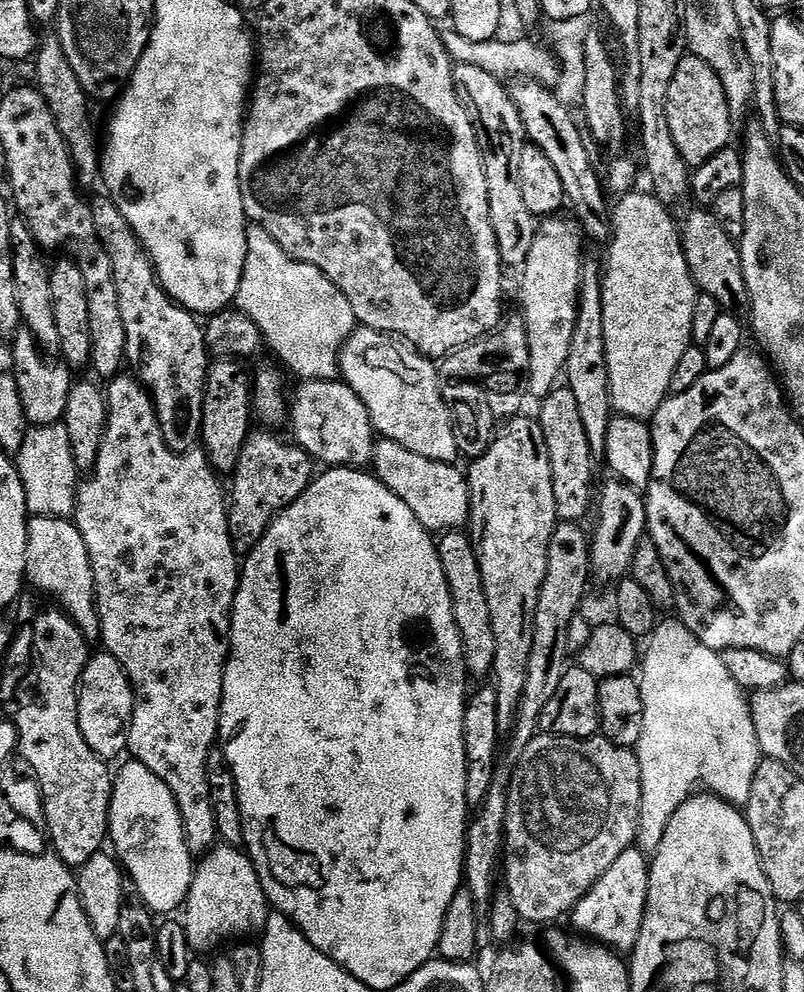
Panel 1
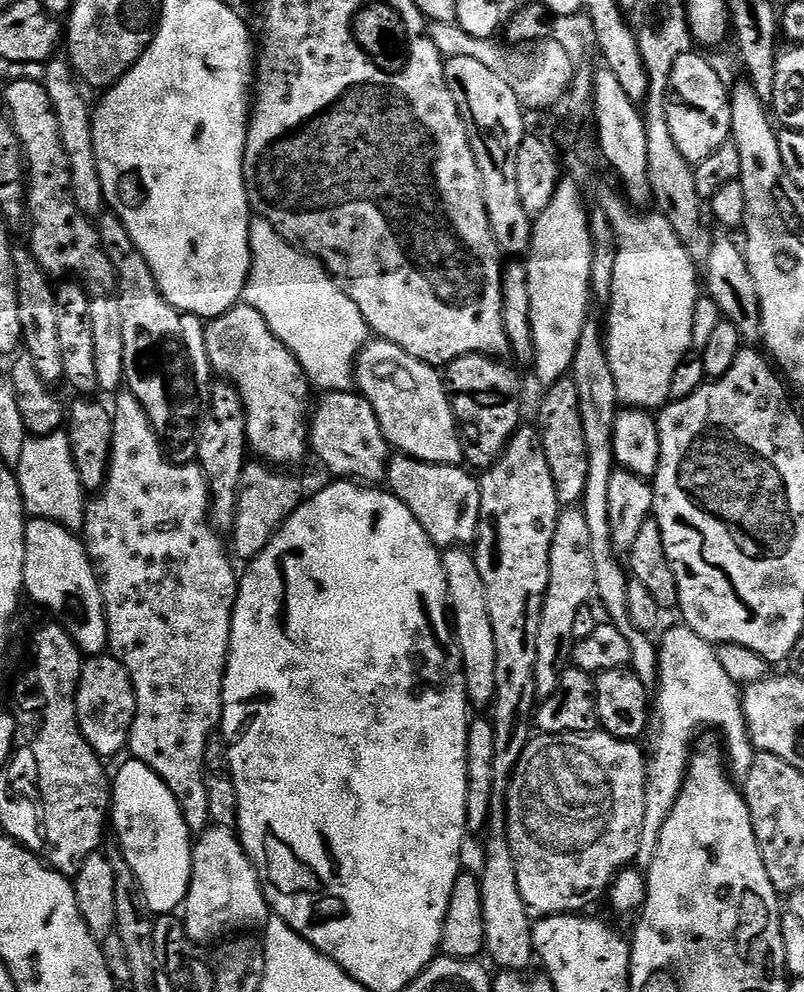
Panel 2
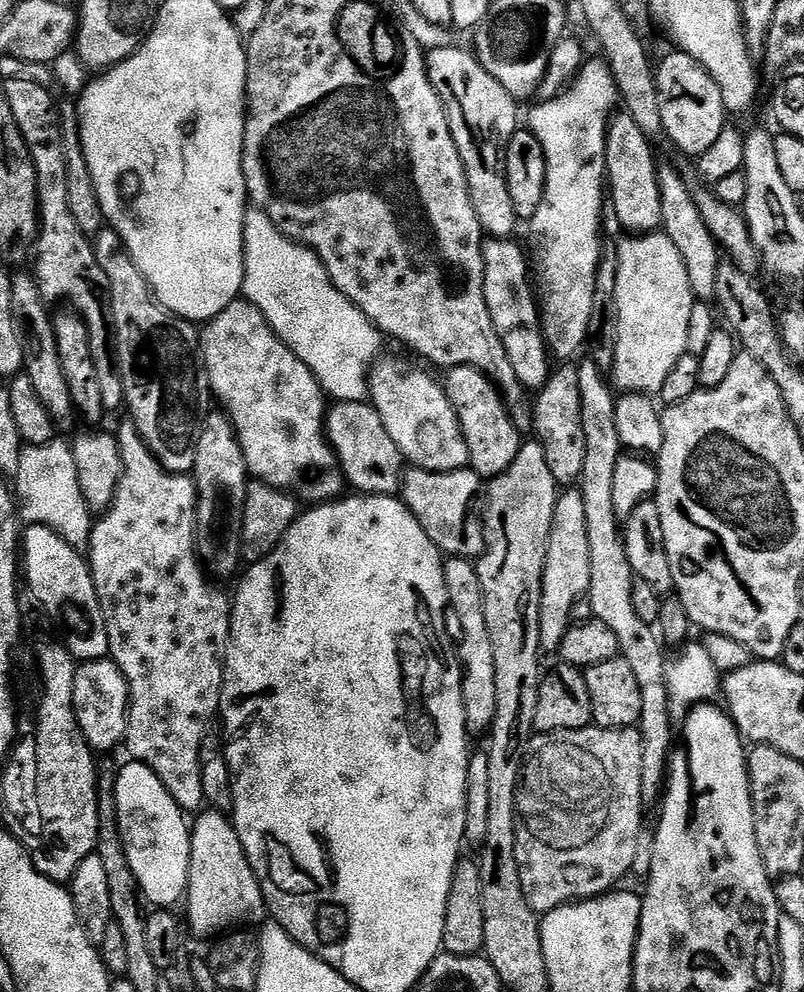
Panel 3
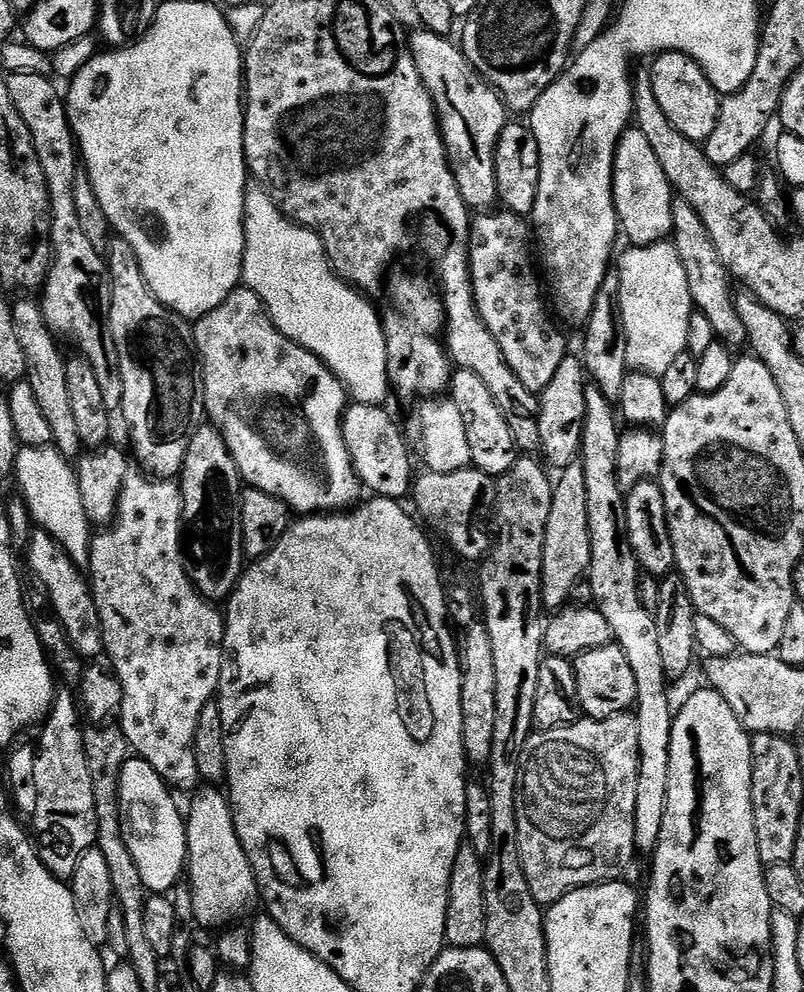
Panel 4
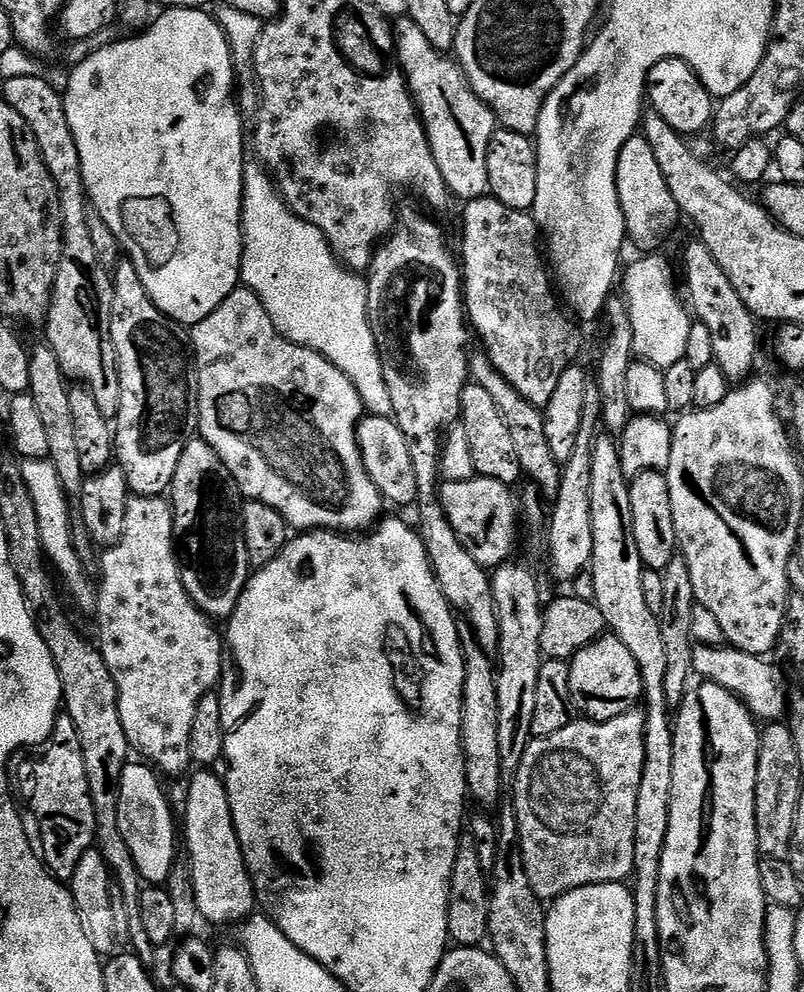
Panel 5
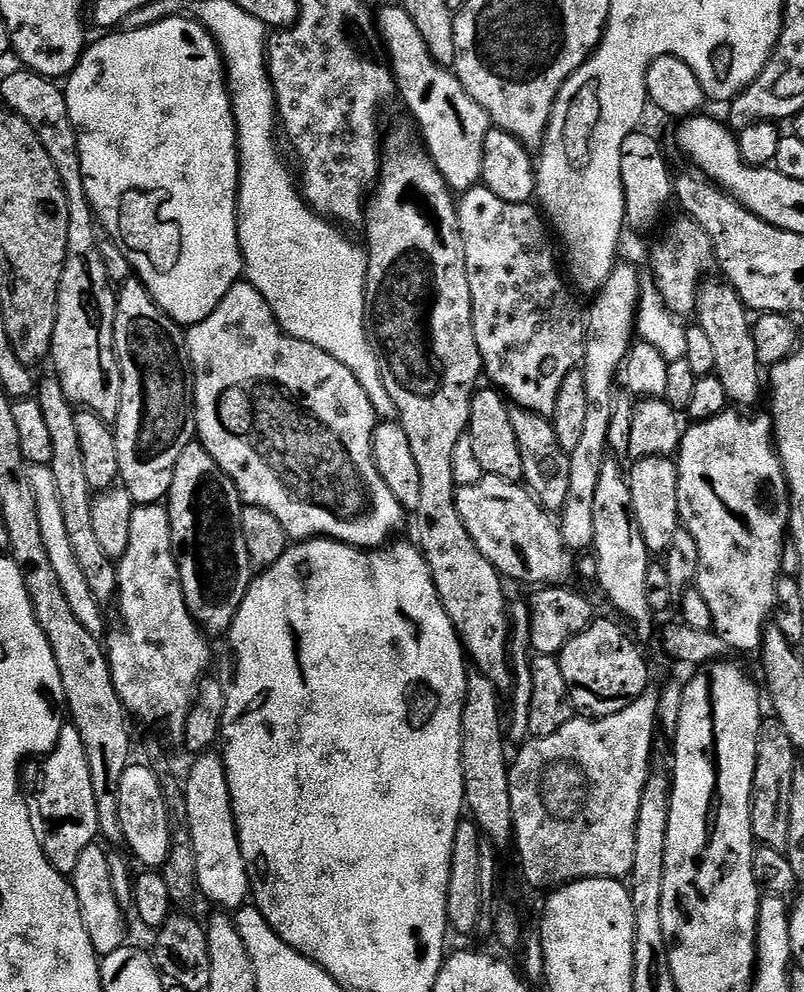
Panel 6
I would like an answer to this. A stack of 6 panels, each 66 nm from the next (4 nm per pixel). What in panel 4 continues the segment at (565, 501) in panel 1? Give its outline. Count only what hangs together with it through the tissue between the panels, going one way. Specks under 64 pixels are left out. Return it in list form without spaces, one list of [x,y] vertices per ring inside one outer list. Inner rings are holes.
[[[565,355],[562,366],[558,366],[558,371],[555,372],[550,386],[546,386],[544,391],[539,393],[540,413],[536,421],[540,435],[540,452],[543,459],[549,465],[552,463],[556,470],[563,470],[577,463],[584,433],[586,390],[590,384],[586,379],[583,359],[579,355],[572,355]]]

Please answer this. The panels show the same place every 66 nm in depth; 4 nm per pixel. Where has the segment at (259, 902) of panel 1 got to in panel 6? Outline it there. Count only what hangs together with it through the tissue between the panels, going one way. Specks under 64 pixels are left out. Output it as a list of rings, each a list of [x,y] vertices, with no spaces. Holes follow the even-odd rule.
[[[219,751],[201,752],[195,757],[188,781],[183,781],[186,798],[186,814],[190,826],[190,838],[194,842],[196,859],[196,887],[220,910],[235,910],[249,899],[246,862],[242,862],[242,850],[238,842],[236,819],[232,813],[230,786],[224,769],[224,757]]]

